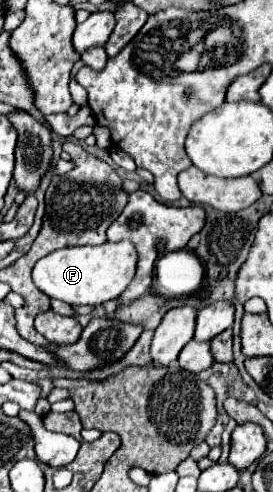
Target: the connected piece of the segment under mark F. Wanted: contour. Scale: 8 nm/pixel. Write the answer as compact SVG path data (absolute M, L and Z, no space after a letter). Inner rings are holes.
M120 241L120 243L102 243L98 247L64 247L56 249L50 255L42 257L34 269L32 269L32 279L34 285L46 293L50 299L60 299L70 305L100 305L104 301L116 299L132 281L136 271L136 249L130 241Z

